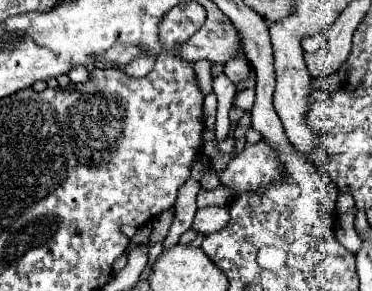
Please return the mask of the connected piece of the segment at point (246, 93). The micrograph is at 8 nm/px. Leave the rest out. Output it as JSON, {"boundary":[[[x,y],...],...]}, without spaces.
{"boundary":[[[244,89],[244,91],[238,91],[236,97],[234,97],[234,105],[244,109],[244,111],[250,111],[252,105],[254,105],[254,89]]]}

